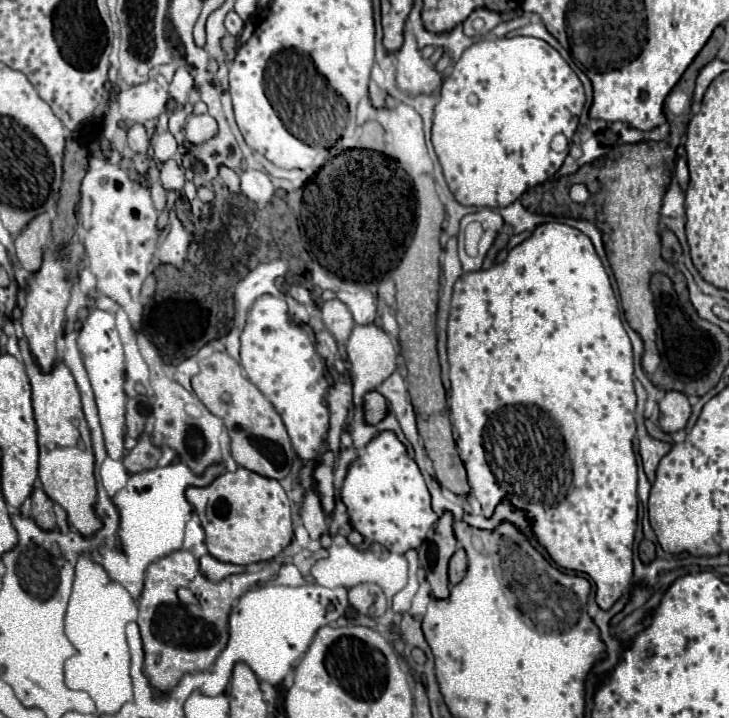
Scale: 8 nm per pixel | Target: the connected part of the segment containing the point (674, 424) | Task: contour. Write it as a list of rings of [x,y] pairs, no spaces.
[[[667,391],[665,397],[659,401],[659,409],[661,409],[659,425],[667,433],[683,429],[691,415],[691,405],[687,401],[687,395],[681,395],[681,391]]]

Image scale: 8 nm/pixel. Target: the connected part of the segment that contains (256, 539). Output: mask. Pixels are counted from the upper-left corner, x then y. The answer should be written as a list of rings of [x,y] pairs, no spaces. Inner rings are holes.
[[[245,467],[219,475],[207,487],[189,487],[185,497],[193,505],[205,529],[205,543],[209,553],[227,563],[251,565],[257,561],[271,561],[293,539],[291,501],[277,479],[265,479]]]

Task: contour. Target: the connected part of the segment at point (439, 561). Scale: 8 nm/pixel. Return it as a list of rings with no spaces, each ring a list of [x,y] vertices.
[[[445,511],[437,523],[435,531],[425,543],[417,549],[419,563],[425,569],[427,581],[431,585],[431,593],[437,599],[449,597],[449,581],[447,581],[447,563],[457,549],[457,539],[453,533],[453,515]]]

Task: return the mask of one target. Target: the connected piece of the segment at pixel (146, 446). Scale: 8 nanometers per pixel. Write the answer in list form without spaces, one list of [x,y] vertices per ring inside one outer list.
[[[141,433],[137,439],[137,445],[123,457],[123,465],[129,473],[139,473],[157,467],[157,461],[161,459],[161,449],[153,445],[151,437],[147,433]]]

